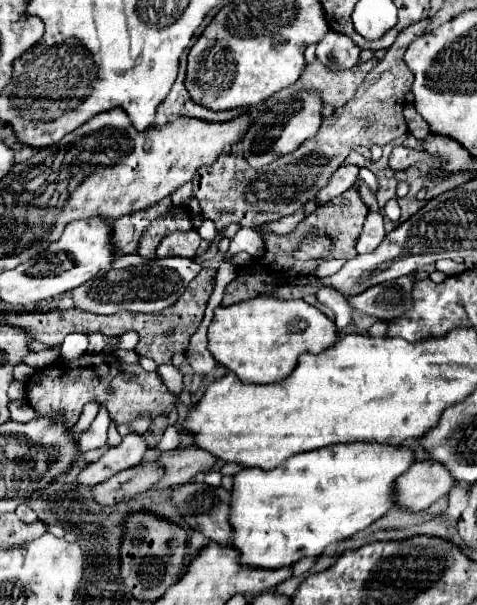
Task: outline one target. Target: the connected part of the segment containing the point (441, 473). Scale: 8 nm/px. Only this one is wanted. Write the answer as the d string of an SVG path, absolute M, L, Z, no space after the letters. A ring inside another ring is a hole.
M415 462L411 470L403 472L393 484L393 498L399 508L419 512L445 496L455 480L445 466L437 462Z

